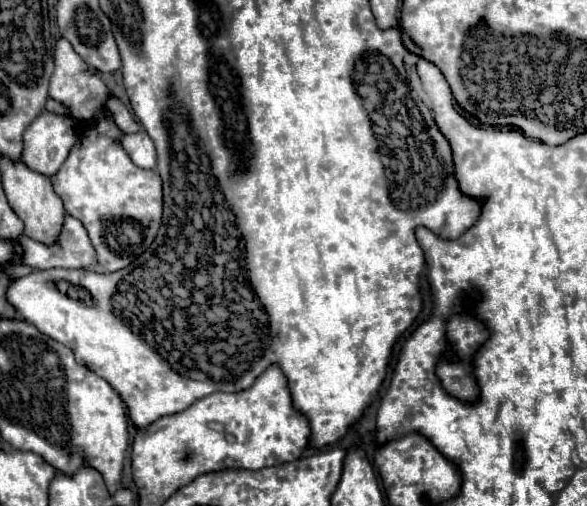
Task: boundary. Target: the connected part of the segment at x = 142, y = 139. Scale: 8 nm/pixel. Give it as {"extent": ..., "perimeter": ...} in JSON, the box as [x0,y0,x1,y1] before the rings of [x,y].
{"extent":[120,131,156,169],"perimeter":[[[144,131],[134,133],[134,135],[122,135],[120,145],[126,149],[130,159],[138,167],[142,167],[142,169],[154,169],[156,167],[156,149],[154,149],[152,139]]]}

